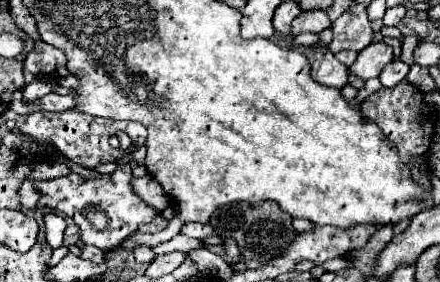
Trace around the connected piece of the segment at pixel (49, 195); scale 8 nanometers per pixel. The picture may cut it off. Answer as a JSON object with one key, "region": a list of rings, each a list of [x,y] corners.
{"region":[[[130,164],[118,166],[108,176],[84,178],[80,174],[66,174],[54,180],[34,180],[34,188],[40,194],[38,206],[42,206],[42,198],[46,198],[46,208],[58,210],[70,216],[80,228],[80,240],[84,244],[92,244],[104,252],[112,250],[118,242],[128,238],[138,230],[140,224],[148,224],[158,214],[156,208],[148,206],[134,190],[132,190],[132,168]]]}

